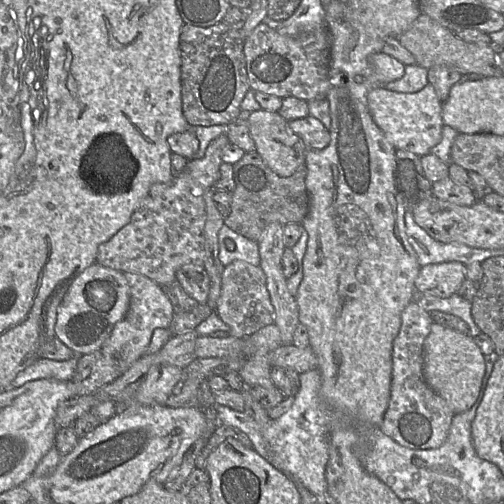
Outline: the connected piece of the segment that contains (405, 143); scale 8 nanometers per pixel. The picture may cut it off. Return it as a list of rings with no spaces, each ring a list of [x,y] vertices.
[[[430,83],[415,93],[395,92],[377,86],[368,93],[367,101],[373,120],[396,150],[407,150],[422,157],[441,141],[443,102]]]

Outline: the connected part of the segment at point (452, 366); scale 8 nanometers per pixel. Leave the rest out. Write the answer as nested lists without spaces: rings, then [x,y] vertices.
[[[432,323],[424,341],[423,375],[428,386],[446,400],[454,414],[469,410],[476,402],[485,369],[484,354],[471,336]]]

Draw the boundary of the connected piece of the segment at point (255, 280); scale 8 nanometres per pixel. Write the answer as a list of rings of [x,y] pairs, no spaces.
[[[235,260],[224,268],[216,313],[230,327],[229,335],[248,337],[275,322],[275,310],[267,289],[266,275],[260,266]]]

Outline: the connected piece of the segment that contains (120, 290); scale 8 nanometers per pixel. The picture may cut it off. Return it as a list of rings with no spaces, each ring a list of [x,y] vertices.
[[[95,262],[71,281],[58,307],[55,337],[77,355],[100,350],[115,324],[125,317],[129,302],[130,288],[124,274]]]

